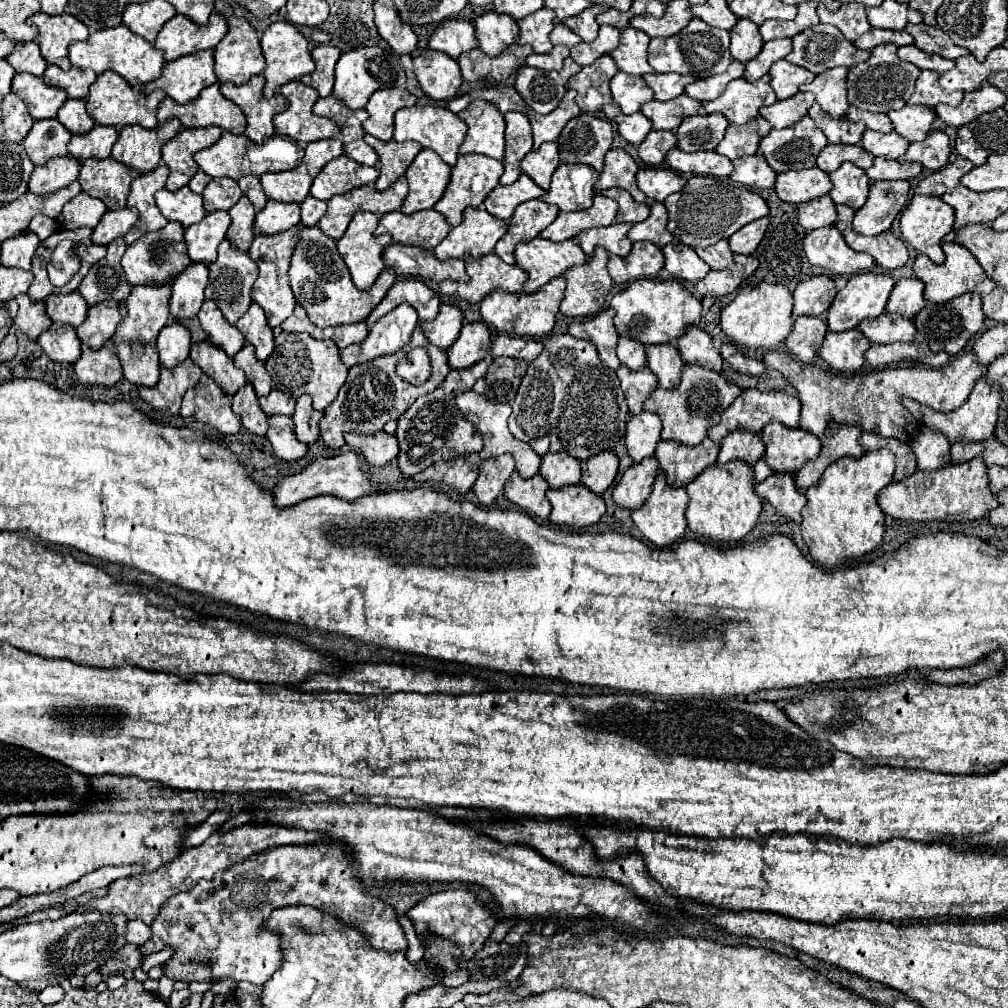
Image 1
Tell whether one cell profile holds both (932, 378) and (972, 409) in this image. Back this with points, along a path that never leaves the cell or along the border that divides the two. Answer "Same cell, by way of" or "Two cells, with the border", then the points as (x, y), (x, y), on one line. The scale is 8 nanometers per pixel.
Two cells, with the border (915, 422), (912, 414), (902, 405), (904, 397), (912, 398), (922, 405), (939, 412), (949, 413), (960, 408), (966, 402), (977, 380), (984, 375)

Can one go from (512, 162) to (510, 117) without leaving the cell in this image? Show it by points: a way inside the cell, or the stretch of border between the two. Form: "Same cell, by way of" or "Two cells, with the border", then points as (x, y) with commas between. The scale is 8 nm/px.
Same cell, by way of (511, 157)

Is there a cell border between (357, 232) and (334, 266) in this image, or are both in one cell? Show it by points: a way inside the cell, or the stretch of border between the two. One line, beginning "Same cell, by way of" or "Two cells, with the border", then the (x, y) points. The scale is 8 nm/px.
Two cells, with the border (336, 241), (337, 250), (339, 251), (340, 257), (345, 261), (347, 268), (349, 268), (351, 278), (353, 279), (355, 286), (362, 291)

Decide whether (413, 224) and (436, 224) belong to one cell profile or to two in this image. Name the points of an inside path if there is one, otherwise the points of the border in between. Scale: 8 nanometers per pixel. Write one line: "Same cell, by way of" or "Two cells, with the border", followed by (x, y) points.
Same cell, by way of (434, 216)

